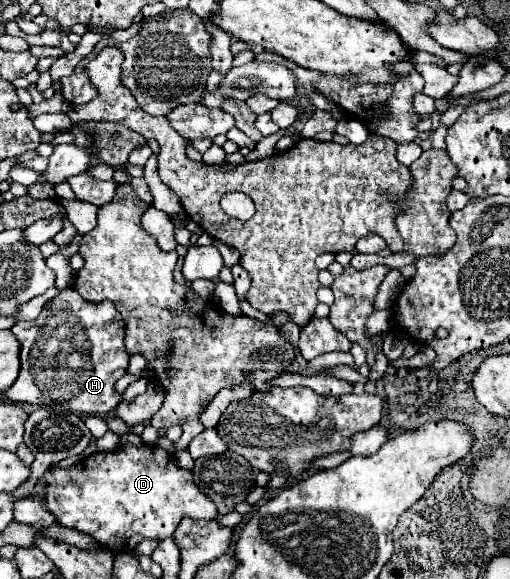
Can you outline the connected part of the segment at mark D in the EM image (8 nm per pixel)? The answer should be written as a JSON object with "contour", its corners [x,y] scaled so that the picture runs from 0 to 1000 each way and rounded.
{"contour":[[[253,765],[214,782],[190,779],[167,789],[159,800],[131,807],[131,810],[100,807],[73,831],[57,858],[76,858],[88,869],[88,879],[108,893],[116,907],[171,921],[206,948],[222,948],[225,955],[257,955],[280,931],[335,927],[359,893],[425,896],[429,889],[418,865],[410,865],[410,858],[402,858],[378,834],[375,813],[351,807],[343,800],[343,789],[308,769],[257,769]]]}

